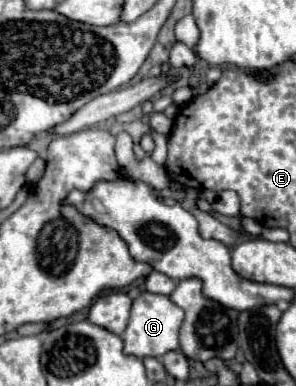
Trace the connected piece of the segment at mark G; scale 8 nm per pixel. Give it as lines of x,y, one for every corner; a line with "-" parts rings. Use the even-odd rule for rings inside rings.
143,291
131,307
129,325
123,331
121,339
125,343
125,353
135,357
163,357
167,351
179,349
179,327
183,323
183,309
177,307
167,295
155,295

